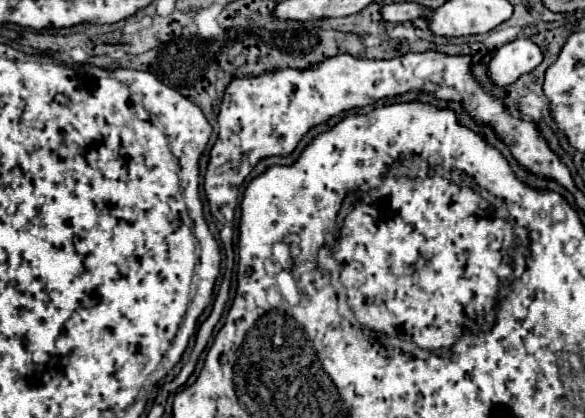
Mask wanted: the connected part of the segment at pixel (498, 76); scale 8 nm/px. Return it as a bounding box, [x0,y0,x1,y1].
[490,38,544,86]

